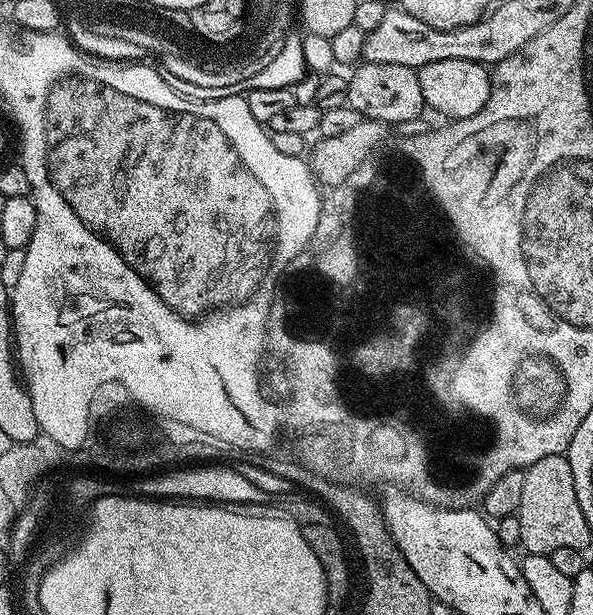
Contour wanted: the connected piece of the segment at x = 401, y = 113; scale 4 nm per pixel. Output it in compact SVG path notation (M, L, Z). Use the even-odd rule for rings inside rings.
M363 61L352 71L355 72L350 72L347 81L347 106L356 110L364 120L388 125L411 123L425 111L423 81L416 68L409 65L381 65Z

